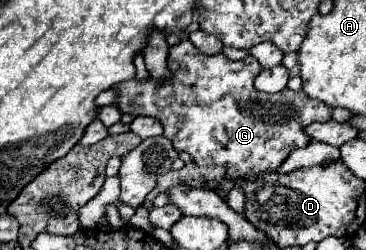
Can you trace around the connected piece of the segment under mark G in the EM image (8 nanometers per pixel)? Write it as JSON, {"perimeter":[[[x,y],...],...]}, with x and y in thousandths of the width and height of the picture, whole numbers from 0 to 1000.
{"perimeter":[[[511,152],[489,176],[467,184],[459,216],[462,272],[473,312],[456,328],[407,320],[347,320],[309,352],[325,376],[320,424],[336,456],[369,464],[423,464],[445,488],[451,552],[462,552],[478,600],[505,600],[544,664],[620,664],[620,712],[653,704],[708,704],[719,680],[751,680],[773,656],[795,600],[833,592],[850,552],[833,536],[833,512],[855,488],[893,488],[904,480],[904,424],[883,408],[861,408],[839,392],[828,360],[801,368],[790,352],[768,360],[762,376],[719,376],[697,360],[691,320],[713,288],[708,248],[691,224],[669,224],[664,240],[626,240],[609,216],[566,224],[544,208]]]}

